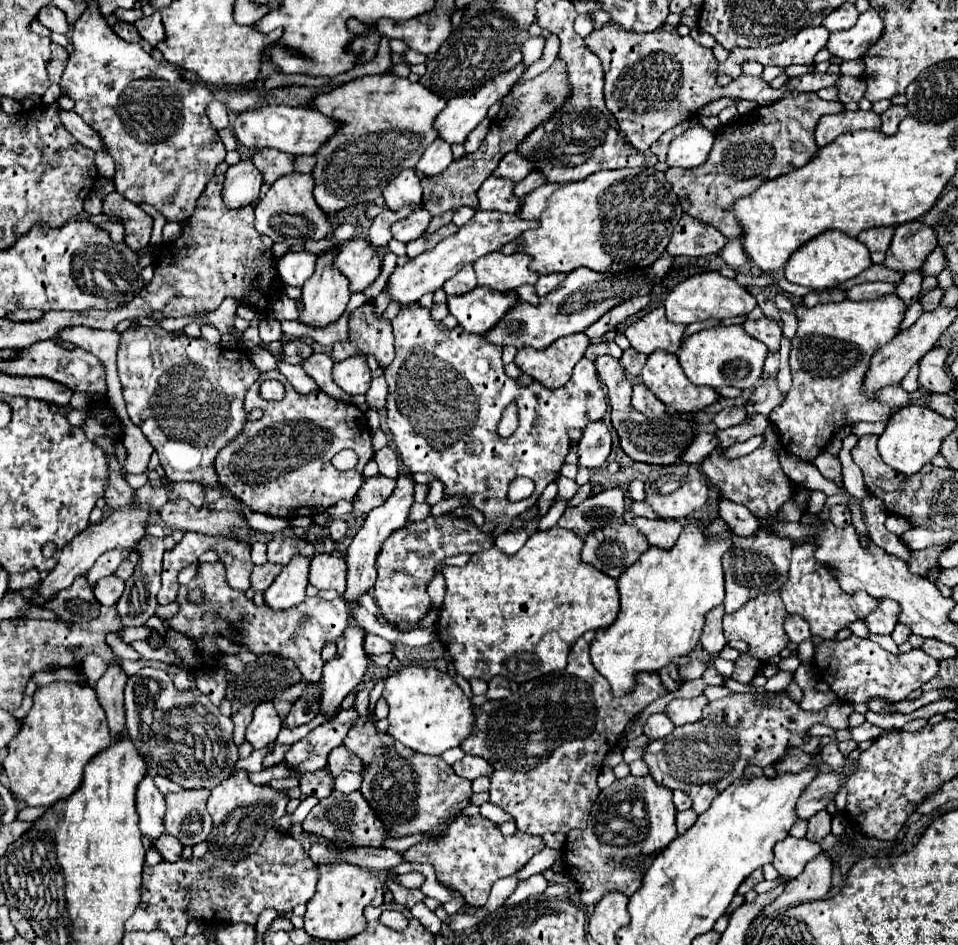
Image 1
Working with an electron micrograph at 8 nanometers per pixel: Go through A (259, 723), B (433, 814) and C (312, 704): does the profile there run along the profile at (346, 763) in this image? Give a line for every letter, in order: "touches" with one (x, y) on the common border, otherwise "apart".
A: apart
B: touches (358, 756)
C: apart

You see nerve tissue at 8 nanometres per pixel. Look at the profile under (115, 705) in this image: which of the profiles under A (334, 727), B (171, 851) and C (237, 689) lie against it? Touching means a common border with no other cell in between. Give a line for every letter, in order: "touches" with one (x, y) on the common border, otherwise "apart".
A: apart
B: apart
C: apart

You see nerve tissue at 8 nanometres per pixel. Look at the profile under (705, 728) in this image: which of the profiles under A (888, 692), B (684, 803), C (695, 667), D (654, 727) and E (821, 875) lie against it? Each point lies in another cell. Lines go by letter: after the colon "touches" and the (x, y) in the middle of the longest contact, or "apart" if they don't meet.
A: touches (845, 701)
B: touches (687, 795)
C: apart
D: touches (663, 737)
E: apart

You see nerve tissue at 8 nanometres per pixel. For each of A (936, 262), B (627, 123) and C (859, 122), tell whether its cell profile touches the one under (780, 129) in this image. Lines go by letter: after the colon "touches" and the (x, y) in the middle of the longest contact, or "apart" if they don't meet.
A: apart
B: touches (786, 95)
C: touches (817, 124)

